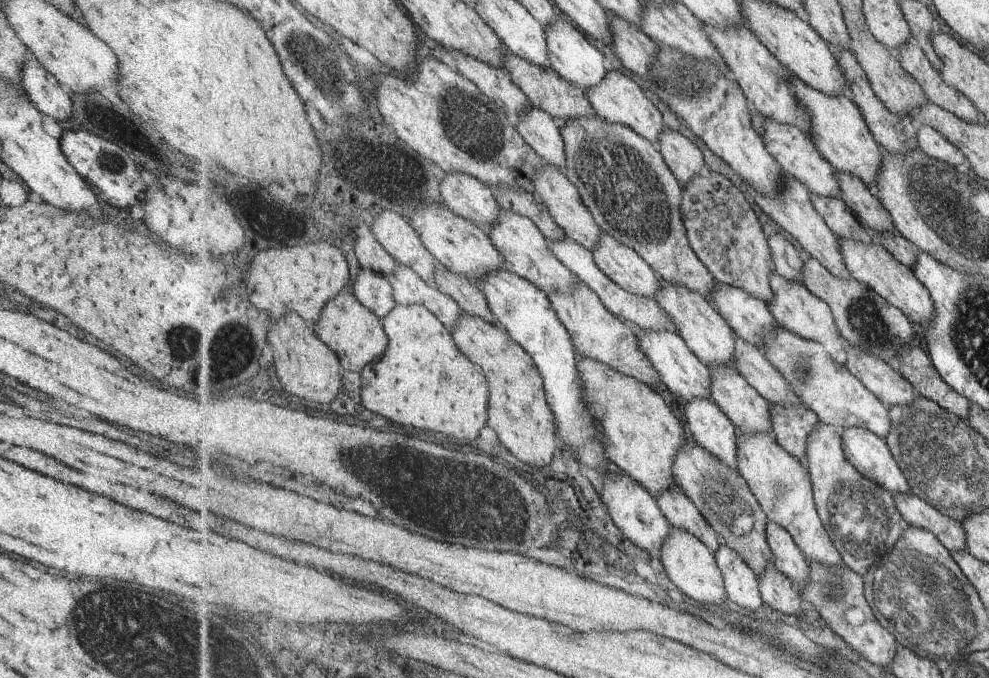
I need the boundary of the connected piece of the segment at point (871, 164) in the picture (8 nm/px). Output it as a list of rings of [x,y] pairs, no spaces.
[[[791,74],[790,87],[812,118],[810,134],[818,151],[834,166],[837,172],[853,173],[874,188],[876,176],[882,163],[882,152],[859,105],[848,91],[834,95],[817,90]]]

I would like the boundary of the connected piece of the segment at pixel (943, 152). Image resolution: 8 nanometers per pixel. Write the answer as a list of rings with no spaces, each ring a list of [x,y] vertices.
[[[922,125],[918,130],[919,146],[934,159],[959,166],[965,162],[965,153],[957,148],[946,136],[936,128]]]

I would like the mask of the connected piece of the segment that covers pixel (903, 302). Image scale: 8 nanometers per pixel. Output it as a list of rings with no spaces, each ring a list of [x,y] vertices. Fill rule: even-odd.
[[[842,239],[841,242],[847,266],[852,276],[859,280],[859,283],[867,284],[877,294],[886,298],[887,302],[899,307],[911,318],[911,322],[923,324],[931,320],[935,310],[934,300],[930,295],[930,290],[917,278],[913,268],[897,260],[879,242],[862,243],[847,239]]]

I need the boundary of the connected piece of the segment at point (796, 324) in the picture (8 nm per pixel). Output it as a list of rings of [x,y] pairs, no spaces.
[[[775,272],[771,275],[774,297],[768,303],[776,323],[783,329],[789,329],[801,337],[812,338],[827,346],[841,362],[847,362],[847,354],[842,347],[843,336],[838,329],[831,307],[819,295],[807,288],[806,283],[797,279],[788,279]]]

